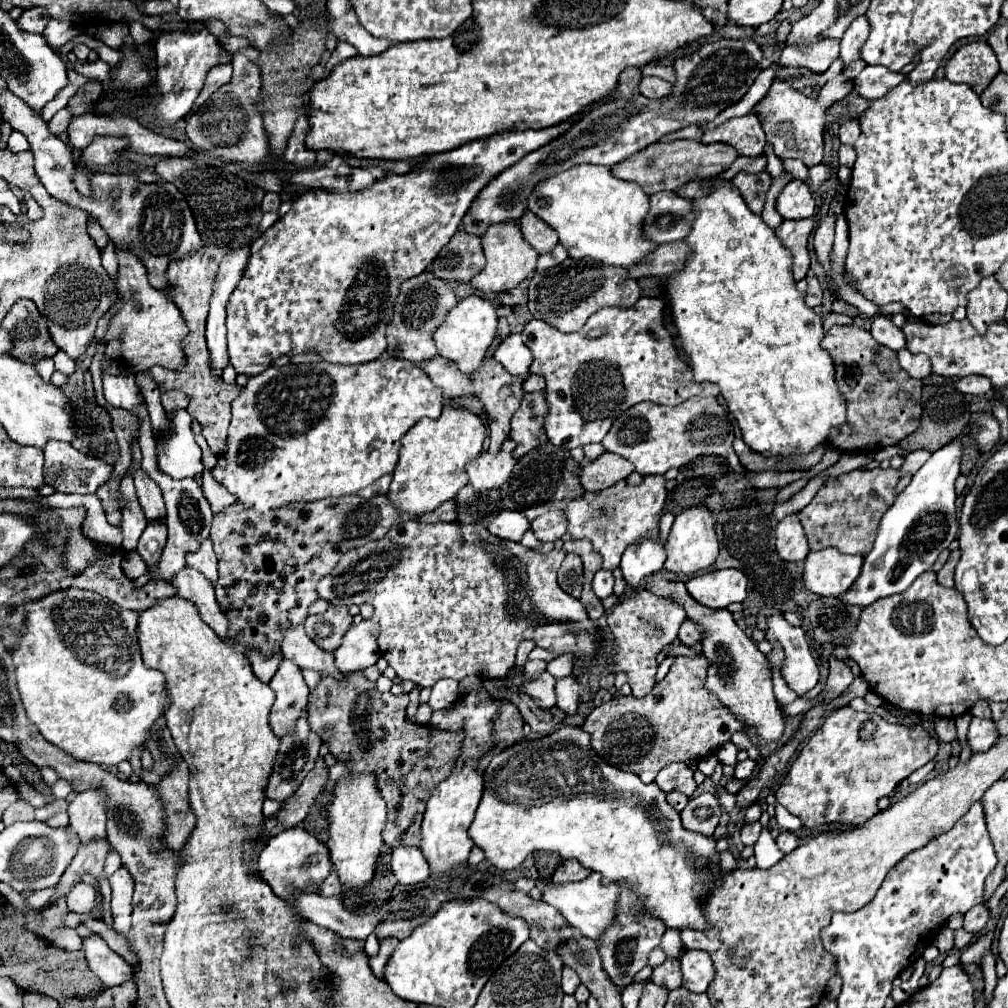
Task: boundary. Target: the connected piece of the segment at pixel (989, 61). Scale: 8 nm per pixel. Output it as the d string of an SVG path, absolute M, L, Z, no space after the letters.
M986 42L964 44L956 50L944 68L944 74L950 82L964 82L976 94L982 94L998 72L1000 68L996 54Z

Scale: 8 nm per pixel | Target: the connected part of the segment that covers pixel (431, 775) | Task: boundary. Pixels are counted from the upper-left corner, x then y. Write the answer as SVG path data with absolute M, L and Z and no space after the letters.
M350 672L344 674L342 680L336 680L328 674L320 674L320 682L314 690L310 690L308 700L308 720L310 730L320 736L322 742L330 746L330 754L338 762L348 762L352 774L374 774L378 782L380 796L388 804L388 820L382 830L382 840L388 846L420 846L422 834L420 824L424 816L426 802L430 798L430 792L436 784L440 784L454 766L454 756L458 754L458 748L462 744L462 732L434 732L432 728L418 726L414 722L406 720L406 709L409 704L409 693L392 694L384 692L380 694L370 682L364 672Z

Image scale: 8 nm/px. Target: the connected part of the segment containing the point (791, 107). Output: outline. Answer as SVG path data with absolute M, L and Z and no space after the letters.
M843 72L829 80L821 89L819 97L815 100L804 96L800 90L792 88L784 80L774 80L768 94L754 106L754 114L762 122L762 130L766 132L766 140L774 144L774 152L778 158L798 158L808 168L822 162L824 154L824 122L826 122L826 109L834 102L841 100L853 91L853 80Z

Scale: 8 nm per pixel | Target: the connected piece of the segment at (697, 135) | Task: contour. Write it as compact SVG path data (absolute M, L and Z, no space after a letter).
M684 126L678 132L672 132L672 134L662 136L662 142L674 142L674 140L680 140L680 138L700 140L702 138L702 130L700 130L700 126Z

